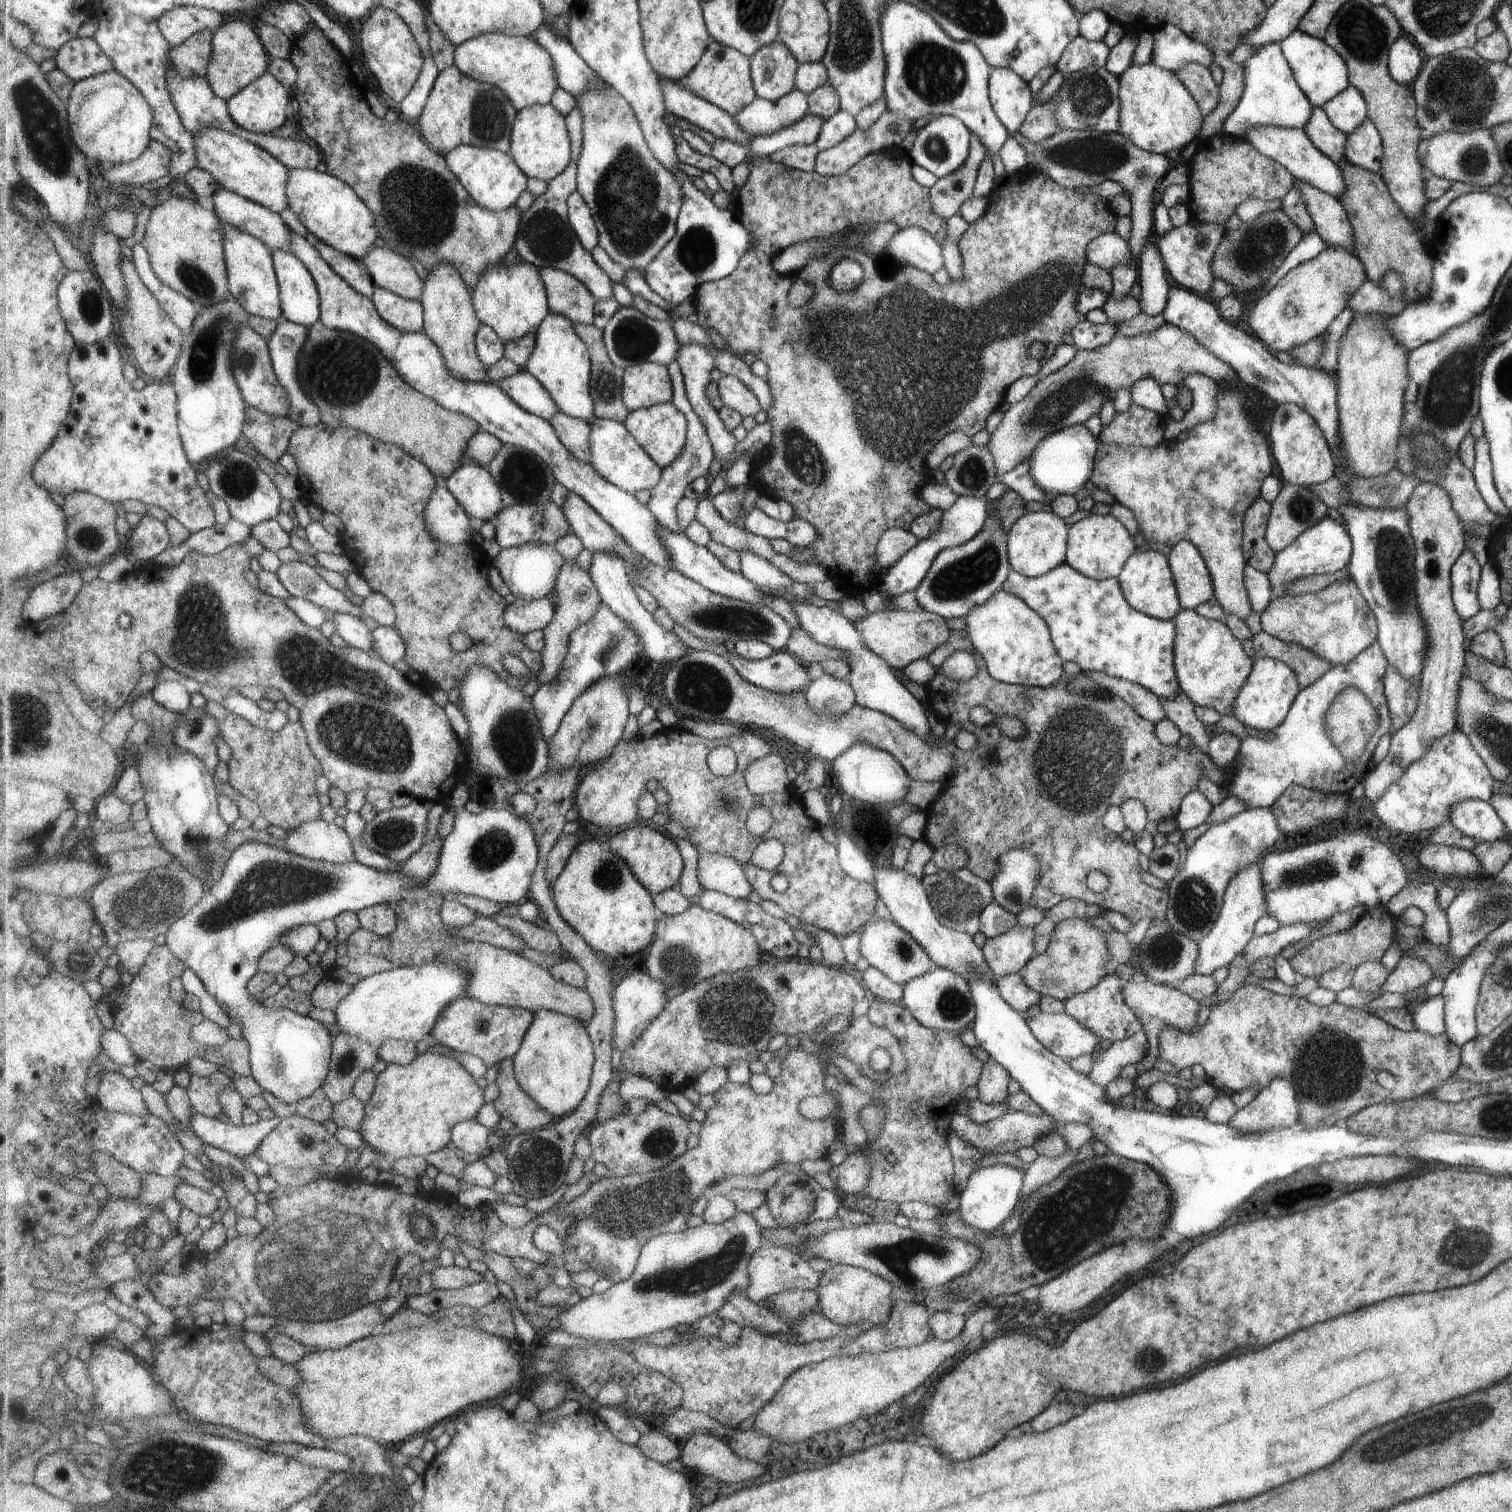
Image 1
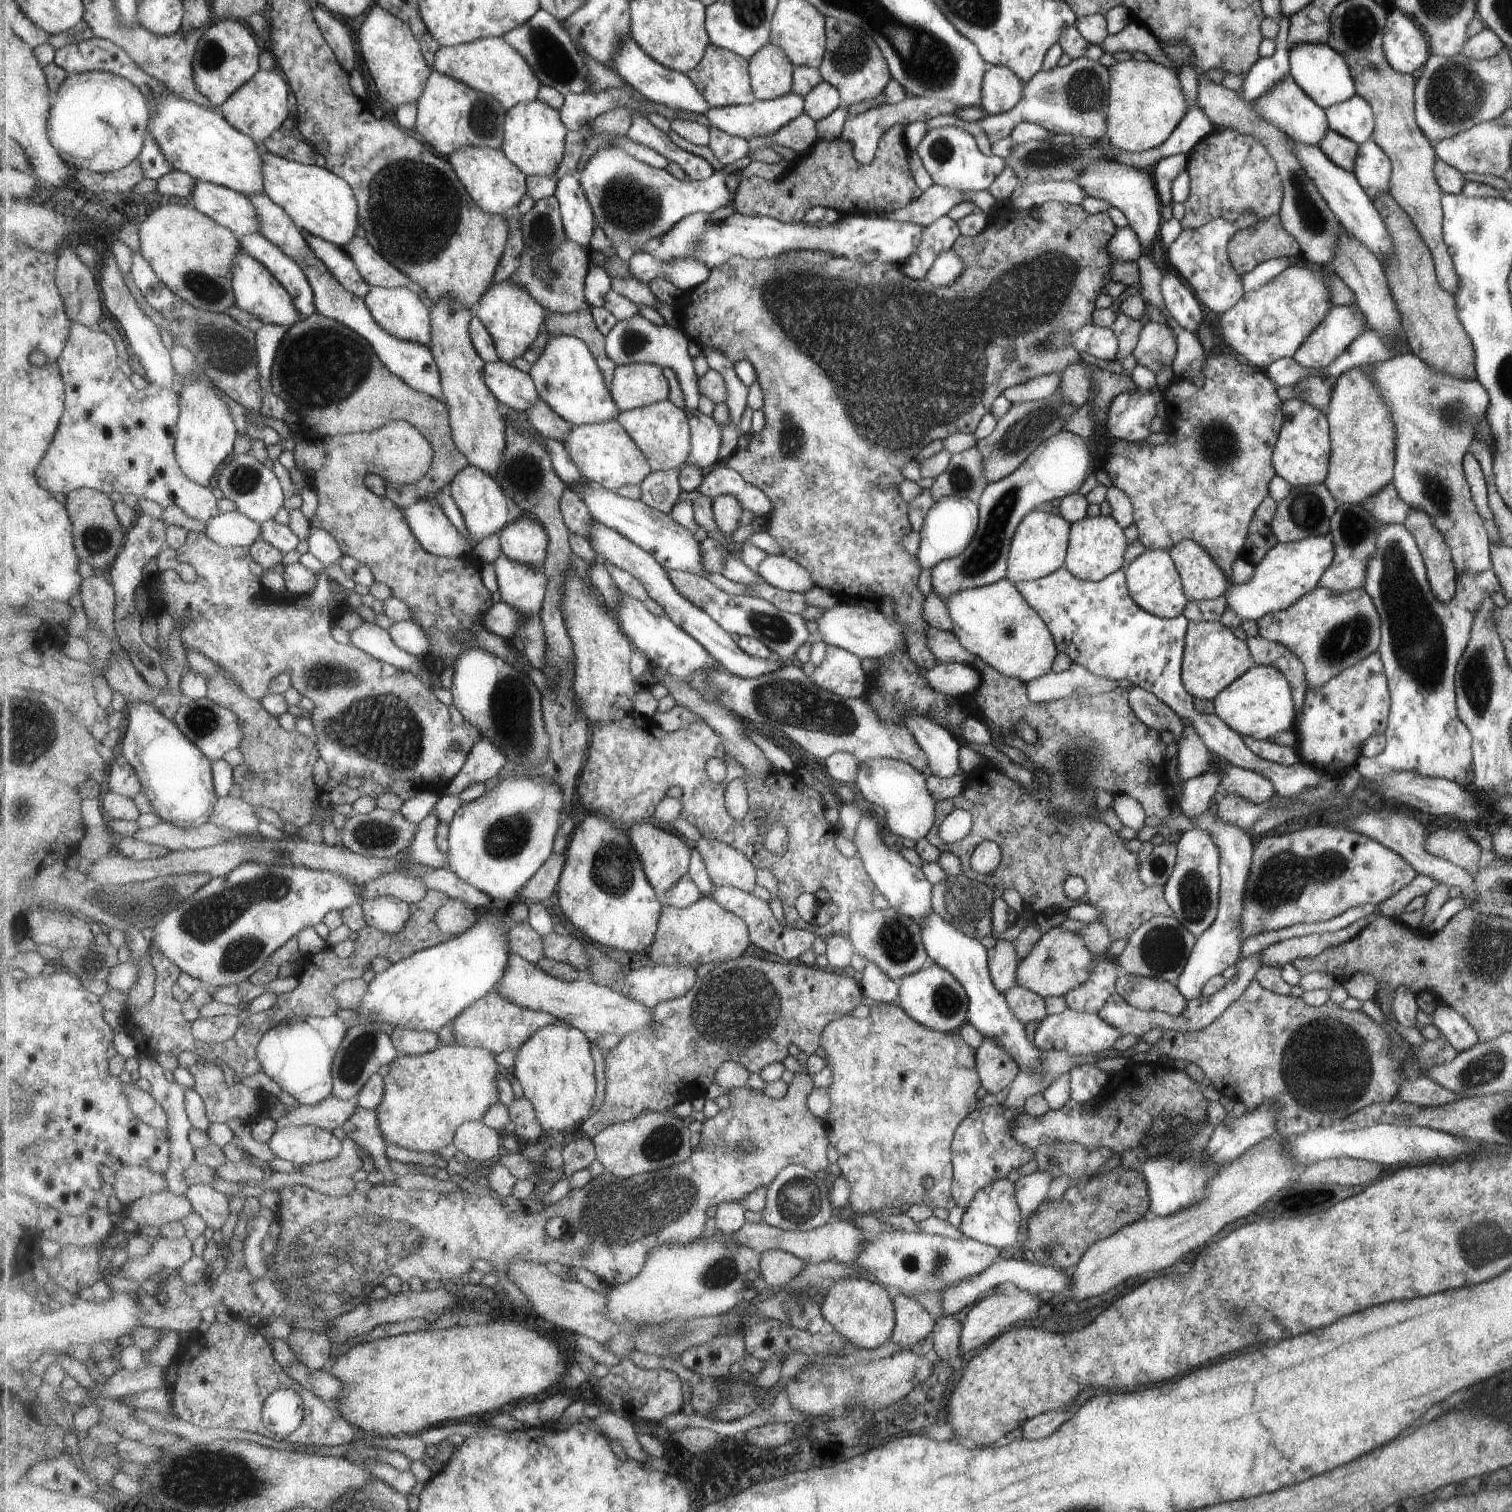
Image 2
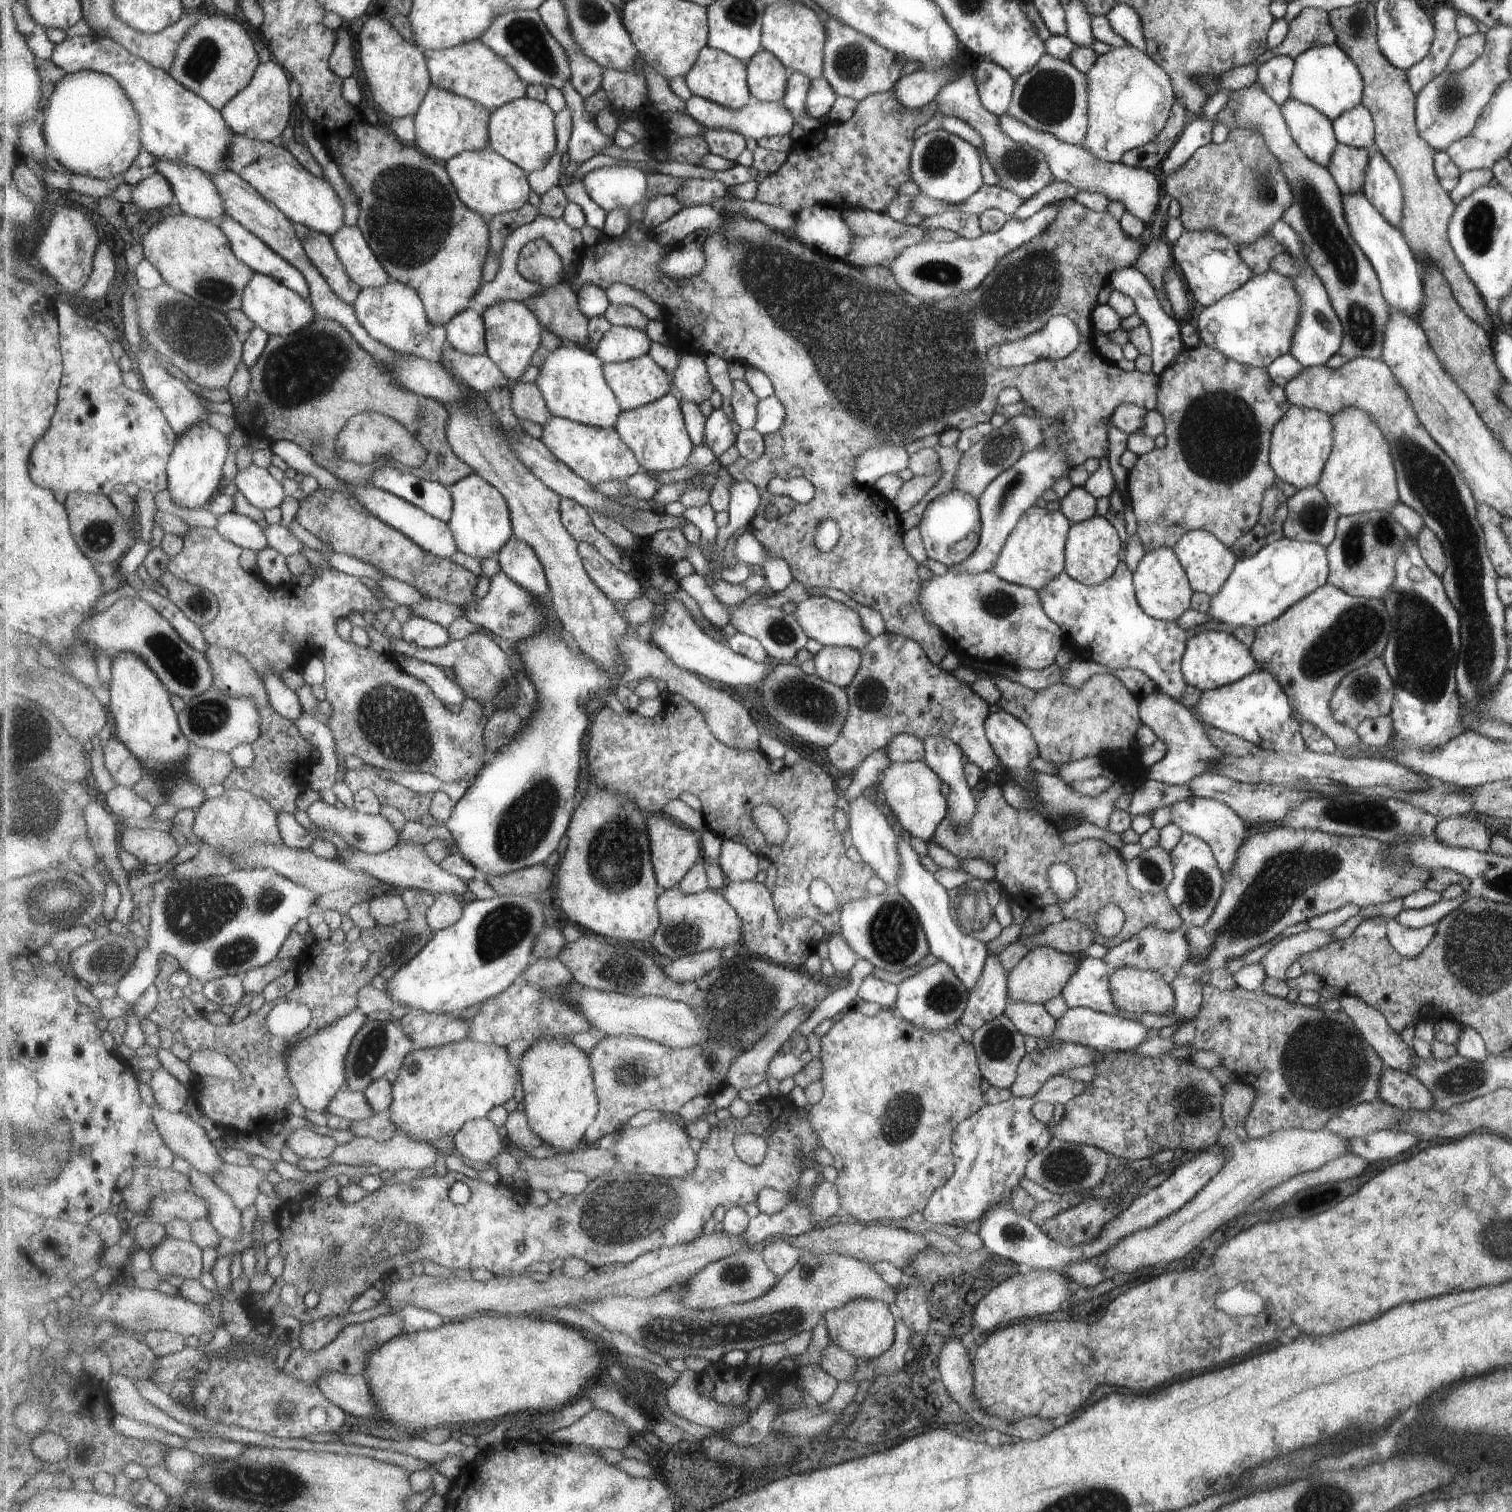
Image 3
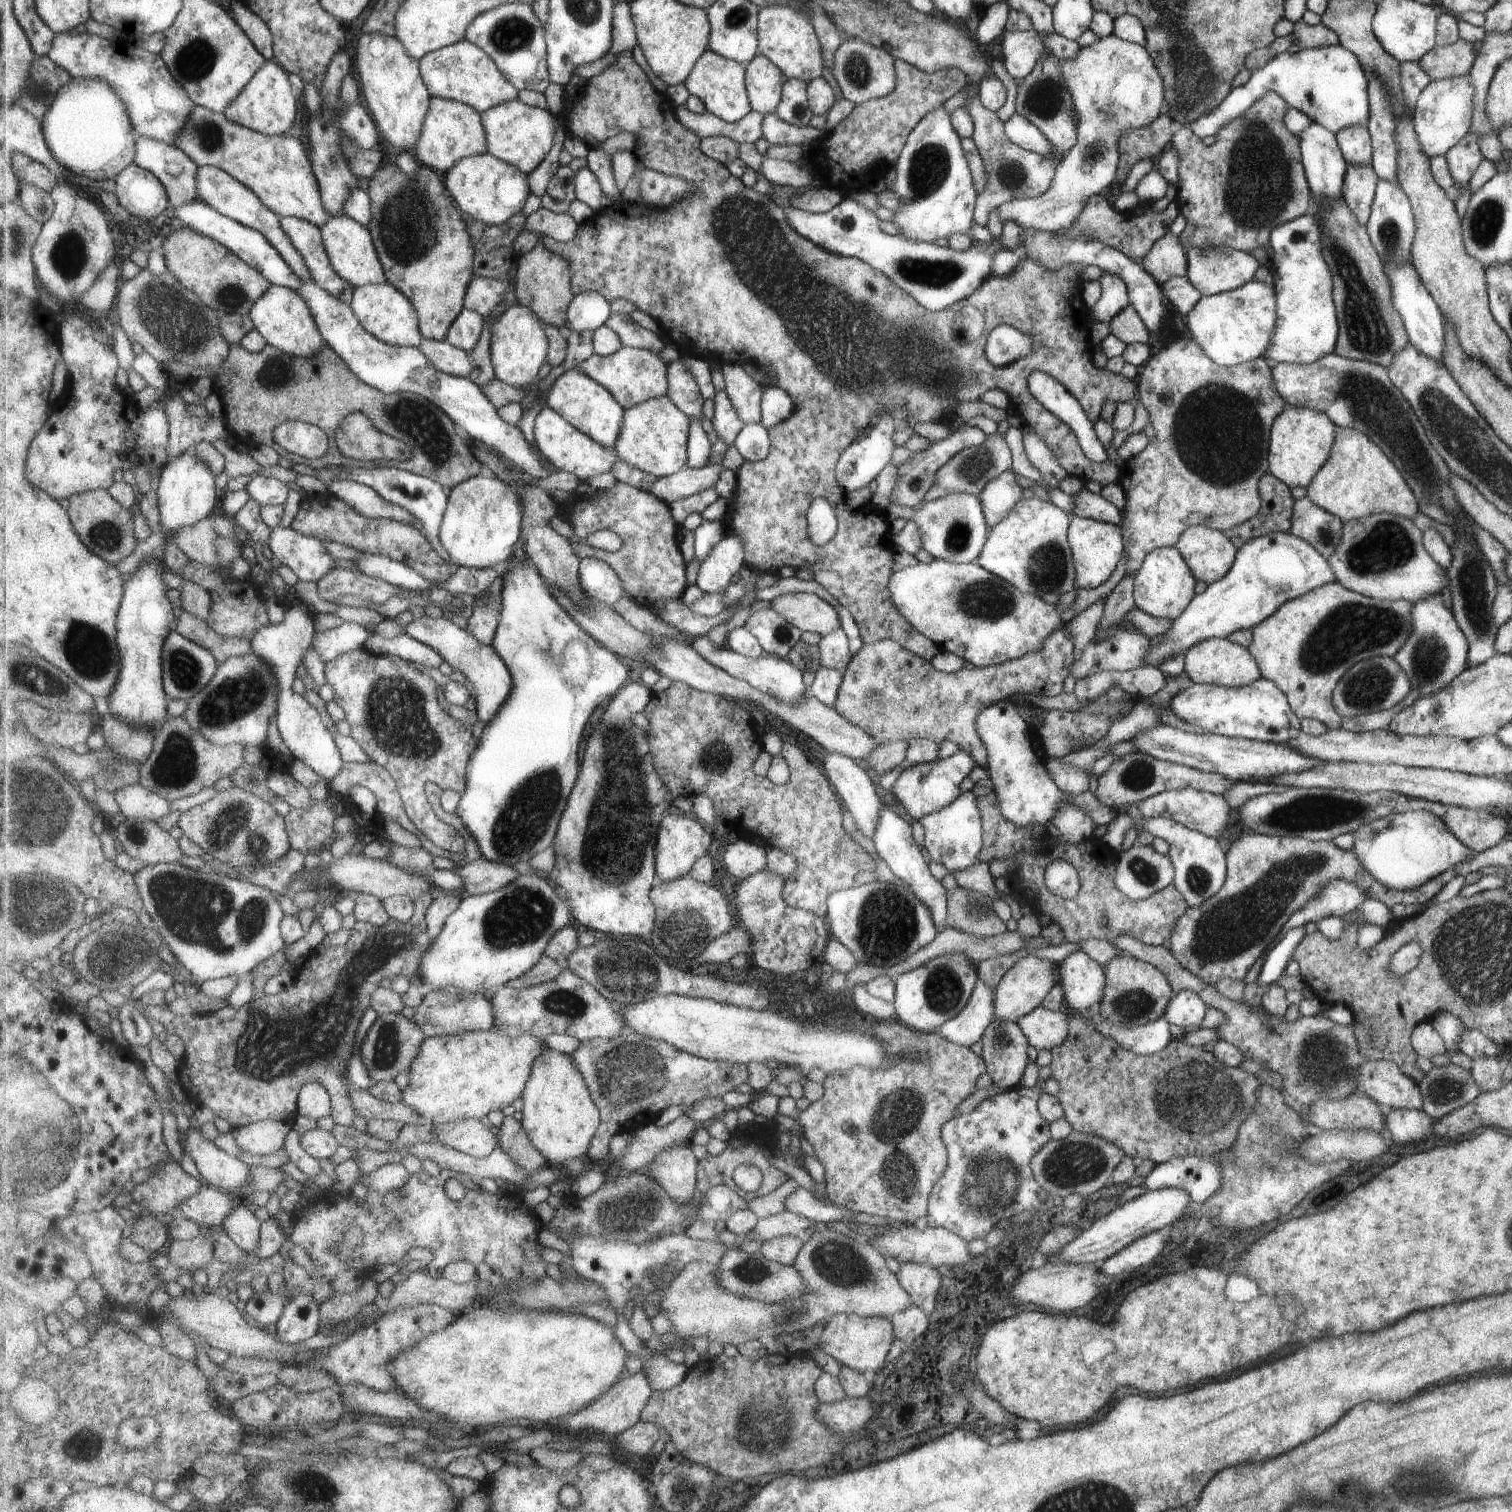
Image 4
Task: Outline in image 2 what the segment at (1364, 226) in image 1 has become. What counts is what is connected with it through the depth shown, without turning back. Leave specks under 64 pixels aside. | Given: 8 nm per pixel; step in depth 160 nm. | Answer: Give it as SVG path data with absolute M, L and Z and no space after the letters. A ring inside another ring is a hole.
M1381 191L1372 197L1371 201L1392 237L1392 255L1390 259L1381 261L1380 265L1384 269L1396 310L1400 313L1406 346L1436 371L1449 373L1460 379L1476 379L1472 340L1456 315L1456 301L1453 300L1452 294L1436 279L1435 265L1428 245L1420 237L1420 232L1408 213L1393 200L1389 192Z

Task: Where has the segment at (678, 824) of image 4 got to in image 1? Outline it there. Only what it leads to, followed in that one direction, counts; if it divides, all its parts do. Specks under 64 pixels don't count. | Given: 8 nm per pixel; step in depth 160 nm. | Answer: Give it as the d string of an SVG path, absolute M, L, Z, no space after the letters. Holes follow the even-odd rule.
M632 826L630 830L616 834L608 844L608 848L627 860L629 868L633 868L633 874L637 874L641 885L644 885L653 896L678 887L685 869L685 858L675 839L671 840L669 836L649 826Z

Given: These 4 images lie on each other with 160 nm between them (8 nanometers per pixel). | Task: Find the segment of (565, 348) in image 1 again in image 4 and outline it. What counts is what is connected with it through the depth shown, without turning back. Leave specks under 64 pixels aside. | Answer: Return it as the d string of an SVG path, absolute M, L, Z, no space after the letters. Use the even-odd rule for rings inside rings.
M579 367L570 368L556 378L546 400L546 406L561 413L565 420L592 436L593 440L598 440L608 447L616 445L626 411L614 394L609 392L608 388L605 388L605 385L593 380L593 377L589 377Z

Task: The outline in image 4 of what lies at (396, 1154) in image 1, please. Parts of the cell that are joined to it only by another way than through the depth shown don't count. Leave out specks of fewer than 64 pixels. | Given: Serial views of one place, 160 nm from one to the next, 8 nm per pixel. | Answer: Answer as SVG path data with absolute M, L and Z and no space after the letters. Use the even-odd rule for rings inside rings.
M495 1026L488 1031L465 1031L455 1036L426 1037L409 1071L409 1084L402 1090L401 1102L435 1125L465 1119L485 1119L492 1110L503 1110L523 1096L535 1059L548 1048L541 1040L542 1038L533 1035L512 1039Z

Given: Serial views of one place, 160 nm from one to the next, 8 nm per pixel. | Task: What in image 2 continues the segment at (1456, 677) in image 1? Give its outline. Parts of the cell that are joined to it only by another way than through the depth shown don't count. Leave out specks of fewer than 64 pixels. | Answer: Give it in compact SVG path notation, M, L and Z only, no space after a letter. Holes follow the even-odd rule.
M1409 507L1401 523L1412 533L1419 546L1433 596L1442 603L1448 603L1454 595L1456 573L1444 534L1421 509Z

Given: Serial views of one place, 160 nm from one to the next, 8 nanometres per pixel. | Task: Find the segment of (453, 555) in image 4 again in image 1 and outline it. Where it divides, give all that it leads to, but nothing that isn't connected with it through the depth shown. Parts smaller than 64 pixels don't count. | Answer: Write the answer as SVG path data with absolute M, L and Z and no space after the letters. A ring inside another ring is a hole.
M465 464L457 468L446 480L445 486L469 516L483 523L495 520L505 508L496 478L480 464Z

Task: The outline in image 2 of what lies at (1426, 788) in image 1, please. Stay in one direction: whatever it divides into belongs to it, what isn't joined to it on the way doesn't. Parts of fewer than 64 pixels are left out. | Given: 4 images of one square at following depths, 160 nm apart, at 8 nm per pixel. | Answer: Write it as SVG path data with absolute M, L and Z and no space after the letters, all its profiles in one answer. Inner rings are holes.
M1382 523L1377 531L1375 544L1376 547L1373 549L1372 555L1368 558L1368 563L1366 564L1363 589L1370 597L1372 597L1373 604L1376 605L1376 611L1380 615L1380 644L1377 647L1377 651L1380 652L1380 659L1383 661L1384 672L1387 674L1388 691L1391 696L1391 708L1388 712L1387 728L1382 732L1387 740L1384 751L1380 752L1377 756L1359 756L1354 769L1363 779L1371 779L1372 781L1375 779L1381 779L1390 773L1409 771L1422 777L1429 777L1430 779L1445 779L1453 781L1458 785L1461 785L1463 788L1473 789L1475 772L1472 764L1472 733L1468 731L1466 726L1461 722L1460 717L1457 716L1455 693L1456 664L1459 662L1459 659L1463 657L1464 648L1467 646L1468 640L1471 638L1471 626L1474 622L1474 616L1477 614L1477 610L1480 608L1482 601L1487 595L1501 593L1499 581L1492 569L1487 569L1486 571L1483 570L1481 572L1463 571L1467 573L1461 573L1458 576L1456 573L1453 598L1451 598L1448 603L1442 603L1440 600L1437 600L1436 596L1433 596L1431 586L1428 584L1427 569L1424 567L1423 557L1420 555L1420 549L1416 544L1415 537L1402 523Z

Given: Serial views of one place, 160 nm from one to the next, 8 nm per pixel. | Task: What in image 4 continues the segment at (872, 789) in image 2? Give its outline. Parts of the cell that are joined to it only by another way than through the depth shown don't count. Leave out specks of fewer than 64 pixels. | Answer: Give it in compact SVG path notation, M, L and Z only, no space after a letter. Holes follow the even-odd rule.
M957 751L944 759L935 759L928 763L914 764L905 767L899 776L892 782L890 792L900 802L905 812L914 821L923 819L925 815L931 815L940 808L947 807L959 796L959 783L965 778L976 764L972 757L965 751Z

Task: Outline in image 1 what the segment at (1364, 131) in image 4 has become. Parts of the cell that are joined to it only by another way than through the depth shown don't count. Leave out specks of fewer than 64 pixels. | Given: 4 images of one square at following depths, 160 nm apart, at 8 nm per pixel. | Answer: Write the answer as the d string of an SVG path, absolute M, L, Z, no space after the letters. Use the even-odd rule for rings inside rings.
M1350 85L1331 100L1327 100L1322 108L1333 127L1345 135L1355 132L1368 115L1364 97Z

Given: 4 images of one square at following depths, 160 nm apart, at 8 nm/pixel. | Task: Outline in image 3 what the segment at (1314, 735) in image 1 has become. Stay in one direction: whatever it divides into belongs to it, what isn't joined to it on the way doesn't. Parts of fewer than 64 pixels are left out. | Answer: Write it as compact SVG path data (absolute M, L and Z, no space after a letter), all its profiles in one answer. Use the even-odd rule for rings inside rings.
M1380 656L1371 659L1363 667L1349 671L1337 683L1335 690L1332 692L1332 698L1328 702L1332 719L1354 730L1365 719L1388 715L1392 708L1394 690L1384 660Z

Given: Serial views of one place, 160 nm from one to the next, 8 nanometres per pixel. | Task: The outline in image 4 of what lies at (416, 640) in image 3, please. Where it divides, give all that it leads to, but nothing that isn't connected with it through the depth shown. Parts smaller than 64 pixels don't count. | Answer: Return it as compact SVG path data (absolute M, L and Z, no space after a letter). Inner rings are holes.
M423 615L405 627L407 634L431 648L436 648L453 671L458 670L468 678L467 684L475 697L477 718L488 725L499 714L514 687L512 672L503 657L494 647L479 642L467 629L460 628L444 617L431 618Z

